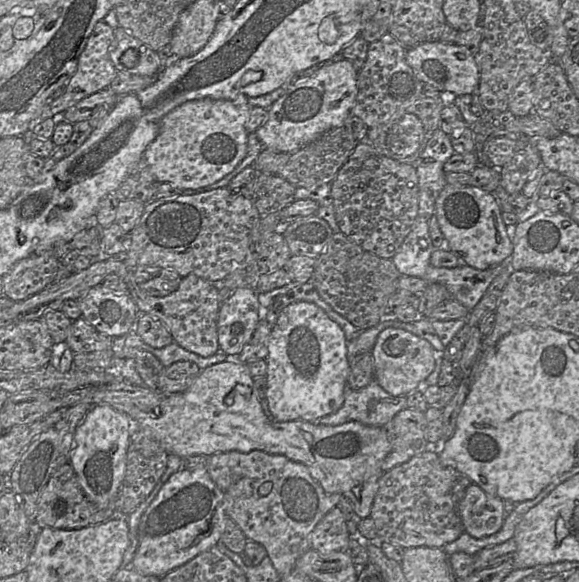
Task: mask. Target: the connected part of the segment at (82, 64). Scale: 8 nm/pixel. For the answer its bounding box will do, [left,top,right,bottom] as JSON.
[40,20,118,120]

